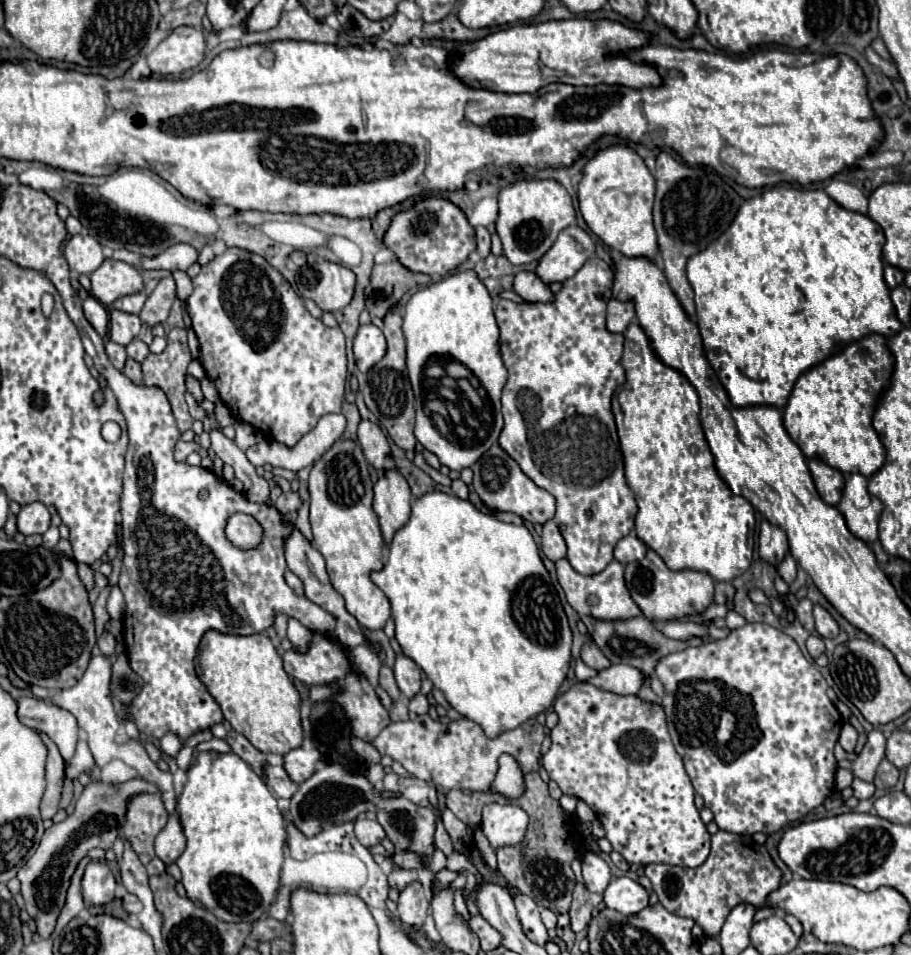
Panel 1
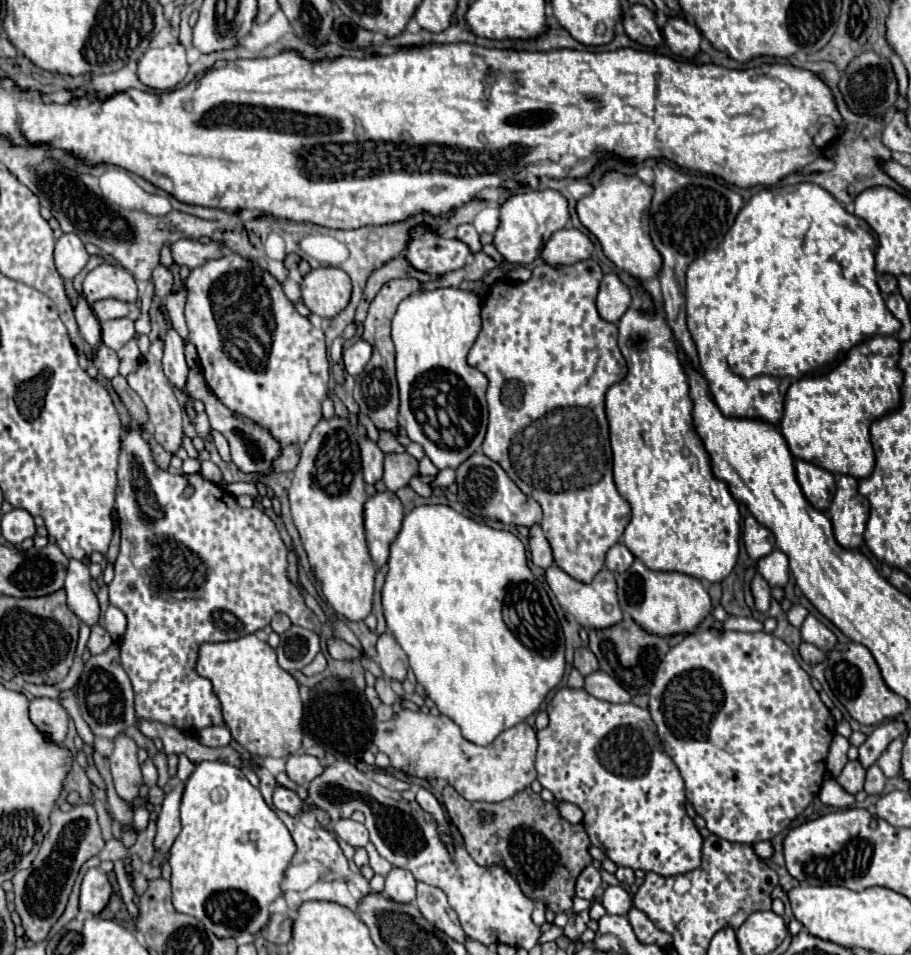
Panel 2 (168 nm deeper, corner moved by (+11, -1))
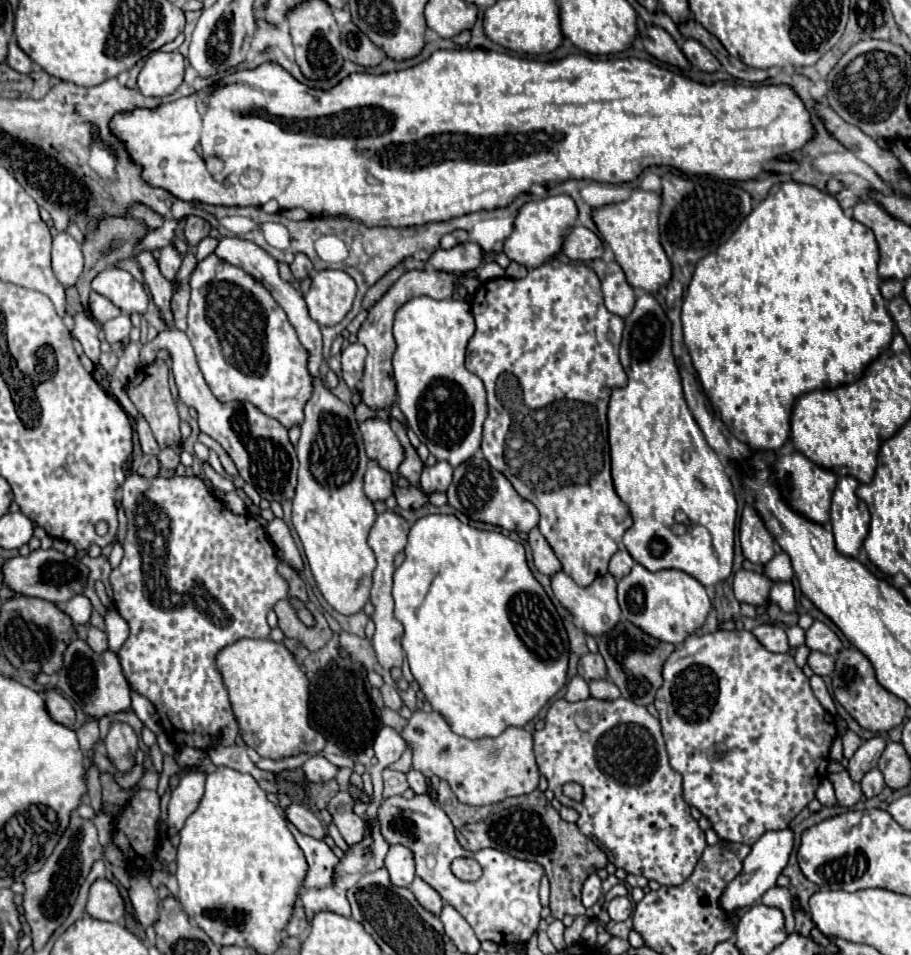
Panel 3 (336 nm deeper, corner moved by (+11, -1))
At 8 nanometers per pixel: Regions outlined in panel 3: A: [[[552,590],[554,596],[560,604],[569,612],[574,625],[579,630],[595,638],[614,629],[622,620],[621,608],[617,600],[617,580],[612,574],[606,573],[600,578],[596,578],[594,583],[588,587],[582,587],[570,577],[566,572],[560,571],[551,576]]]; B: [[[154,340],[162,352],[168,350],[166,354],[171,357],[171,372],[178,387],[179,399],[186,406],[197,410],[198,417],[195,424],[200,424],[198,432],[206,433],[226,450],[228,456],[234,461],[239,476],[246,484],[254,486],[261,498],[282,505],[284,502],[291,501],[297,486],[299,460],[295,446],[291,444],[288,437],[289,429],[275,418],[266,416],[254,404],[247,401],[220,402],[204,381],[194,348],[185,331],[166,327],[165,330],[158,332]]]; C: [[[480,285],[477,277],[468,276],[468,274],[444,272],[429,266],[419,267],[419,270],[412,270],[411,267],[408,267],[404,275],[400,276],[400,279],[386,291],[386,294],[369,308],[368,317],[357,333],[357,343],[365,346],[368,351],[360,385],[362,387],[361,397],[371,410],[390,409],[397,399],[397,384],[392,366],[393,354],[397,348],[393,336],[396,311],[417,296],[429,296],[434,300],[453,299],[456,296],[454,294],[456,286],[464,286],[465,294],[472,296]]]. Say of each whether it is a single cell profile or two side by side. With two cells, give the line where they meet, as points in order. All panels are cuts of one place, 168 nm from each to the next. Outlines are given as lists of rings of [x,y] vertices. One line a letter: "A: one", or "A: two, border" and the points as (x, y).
A: one
B: one
C: one

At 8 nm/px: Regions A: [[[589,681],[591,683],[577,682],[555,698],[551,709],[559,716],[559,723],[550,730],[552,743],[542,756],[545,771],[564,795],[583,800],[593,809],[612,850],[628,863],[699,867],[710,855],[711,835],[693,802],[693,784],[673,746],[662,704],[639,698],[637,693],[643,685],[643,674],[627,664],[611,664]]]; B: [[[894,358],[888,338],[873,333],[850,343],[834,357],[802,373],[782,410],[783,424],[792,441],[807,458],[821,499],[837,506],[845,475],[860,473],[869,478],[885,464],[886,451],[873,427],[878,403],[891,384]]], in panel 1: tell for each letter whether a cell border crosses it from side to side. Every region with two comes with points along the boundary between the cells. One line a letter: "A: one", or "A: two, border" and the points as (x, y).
A: two, border (590, 683), (616, 694), (636, 695)
B: two, border (807, 459), (816, 458), (822, 460), (844, 475)

